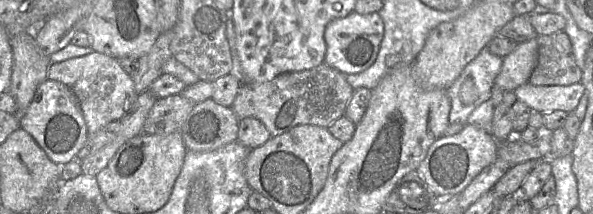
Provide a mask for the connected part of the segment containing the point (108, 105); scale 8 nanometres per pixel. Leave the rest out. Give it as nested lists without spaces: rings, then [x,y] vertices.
[[[96,51],[51,63],[47,78],[63,83],[76,95],[88,134],[97,132],[111,121],[119,120],[138,95],[132,77],[123,70],[118,60]]]

